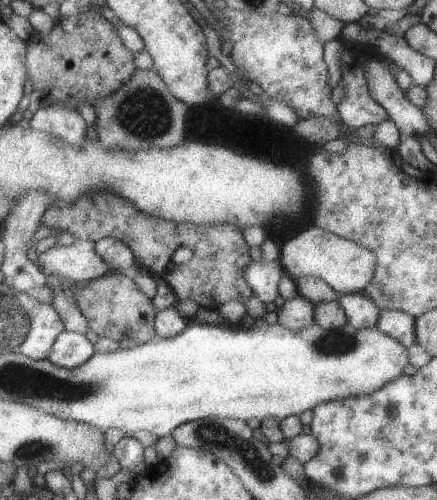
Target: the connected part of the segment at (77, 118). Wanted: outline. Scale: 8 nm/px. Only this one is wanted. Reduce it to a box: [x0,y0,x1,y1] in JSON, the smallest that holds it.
[29,103,86,146]

